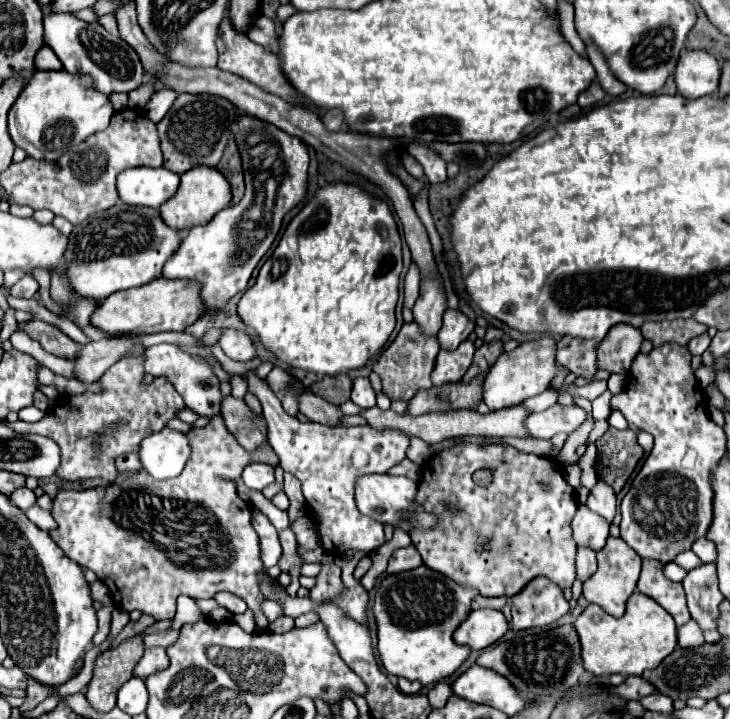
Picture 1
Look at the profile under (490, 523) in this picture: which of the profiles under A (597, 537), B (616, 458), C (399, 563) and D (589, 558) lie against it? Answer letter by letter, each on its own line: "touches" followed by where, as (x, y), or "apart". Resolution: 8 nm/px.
A: touches (571, 527)
B: apart
C: touches (418, 552)
D: touches (574, 563)

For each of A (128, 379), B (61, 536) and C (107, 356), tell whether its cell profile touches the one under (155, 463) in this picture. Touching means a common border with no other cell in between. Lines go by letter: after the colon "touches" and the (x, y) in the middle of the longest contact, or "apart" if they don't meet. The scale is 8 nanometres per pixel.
A: touches (149, 435)
B: touches (181, 470)
C: apart

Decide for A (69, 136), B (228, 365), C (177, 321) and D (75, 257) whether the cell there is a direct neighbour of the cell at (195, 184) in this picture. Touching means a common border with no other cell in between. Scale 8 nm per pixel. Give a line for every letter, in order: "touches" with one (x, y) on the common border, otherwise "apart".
A: apart
B: apart
C: apart
D: touches (168, 223)

